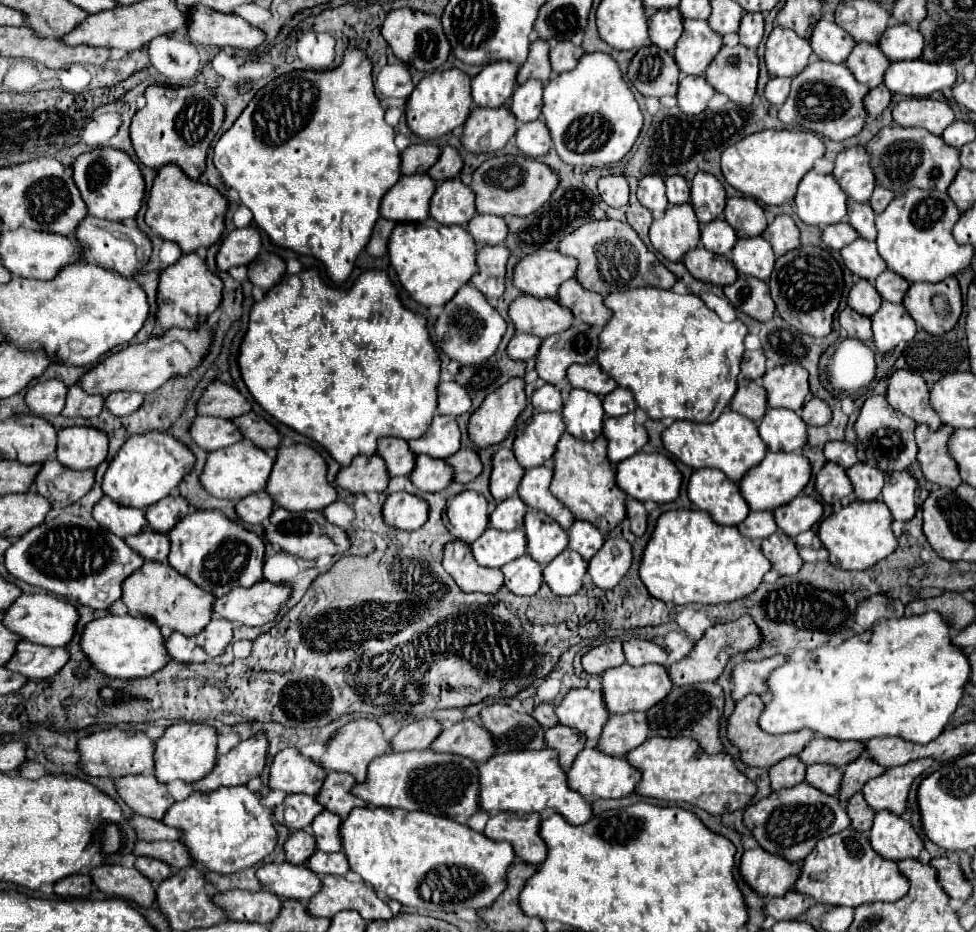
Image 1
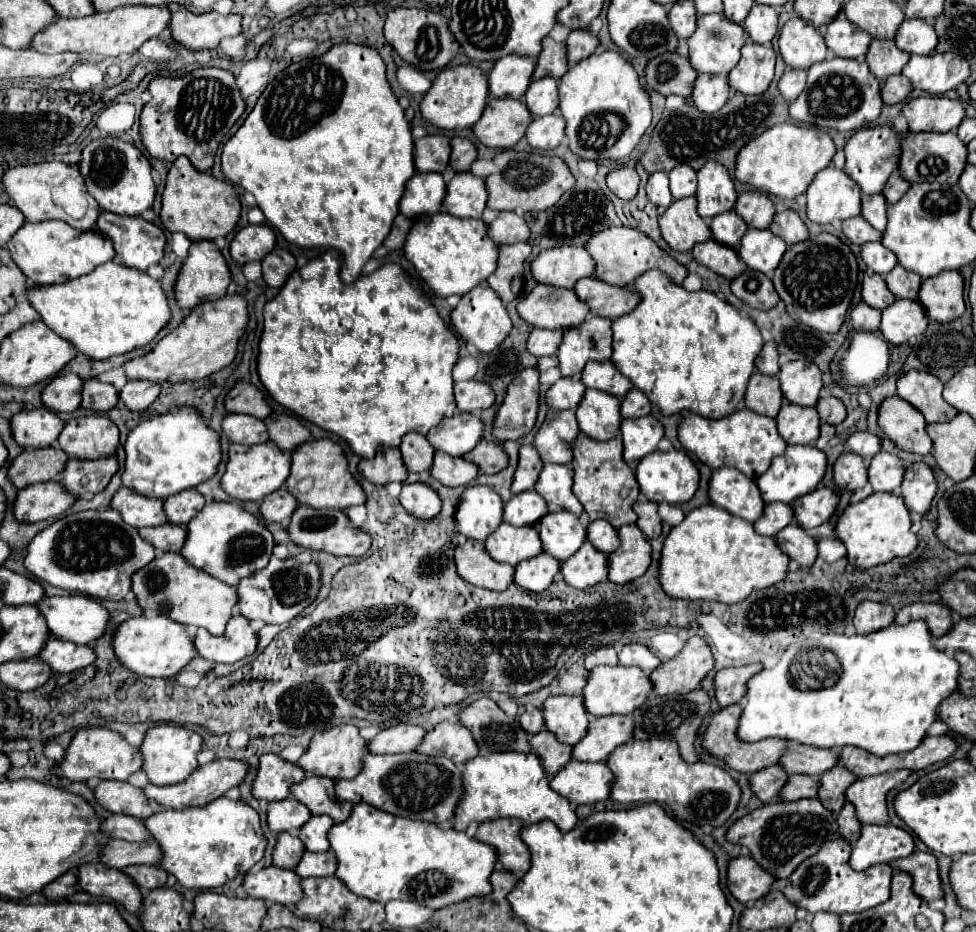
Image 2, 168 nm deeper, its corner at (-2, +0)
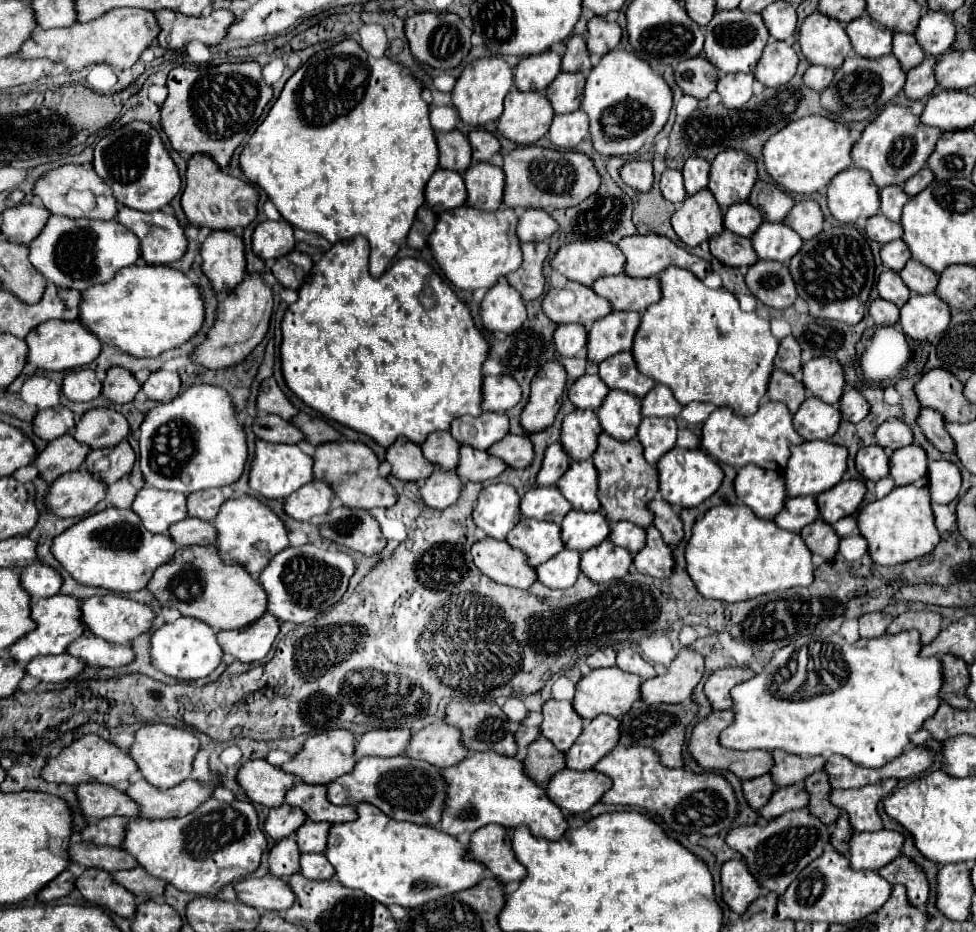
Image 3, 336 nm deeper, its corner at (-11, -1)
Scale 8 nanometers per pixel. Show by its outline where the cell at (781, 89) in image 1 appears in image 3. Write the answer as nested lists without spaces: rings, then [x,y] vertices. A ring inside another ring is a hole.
[[[811,65],[811,67],[805,71],[805,75],[803,75],[803,85],[807,85],[807,89],[821,91],[821,89],[825,89],[825,87],[831,83],[833,75],[835,75],[835,69]]]

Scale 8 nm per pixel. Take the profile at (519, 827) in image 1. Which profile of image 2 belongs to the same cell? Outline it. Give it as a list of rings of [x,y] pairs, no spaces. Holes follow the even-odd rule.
[[[488,820],[486,824],[478,826],[474,836],[478,842],[494,846],[504,870],[516,876],[524,876],[530,868],[528,848],[518,836],[520,828],[522,824],[518,820]]]

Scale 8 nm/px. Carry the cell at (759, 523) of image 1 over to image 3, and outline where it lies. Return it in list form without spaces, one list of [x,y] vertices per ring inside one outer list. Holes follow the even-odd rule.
[[[795,497],[787,499],[783,505],[783,511],[775,515],[775,523],[781,525],[785,531],[801,531],[805,525],[813,523],[819,517],[815,497]]]

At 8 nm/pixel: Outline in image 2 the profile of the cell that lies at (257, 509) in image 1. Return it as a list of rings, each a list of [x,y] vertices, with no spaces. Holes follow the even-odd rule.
[[[280,488],[262,500],[260,512],[268,522],[284,522],[294,514],[298,506],[298,500],[286,488]]]

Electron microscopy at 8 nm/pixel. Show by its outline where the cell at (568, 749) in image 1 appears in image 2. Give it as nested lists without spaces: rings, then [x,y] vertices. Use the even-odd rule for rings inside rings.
[[[546,730],[534,734],[530,740],[530,746],[532,746],[532,752],[542,760],[542,766],[548,776],[554,776],[570,762],[572,746],[566,746],[554,740],[554,736],[550,736]]]

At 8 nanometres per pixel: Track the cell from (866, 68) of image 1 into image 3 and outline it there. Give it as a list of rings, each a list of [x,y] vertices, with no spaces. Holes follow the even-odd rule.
[[[895,33],[893,35],[893,51],[891,53],[899,59],[903,71],[909,71],[909,69],[921,65],[925,59],[925,53],[917,45],[915,37],[907,35],[907,33]]]

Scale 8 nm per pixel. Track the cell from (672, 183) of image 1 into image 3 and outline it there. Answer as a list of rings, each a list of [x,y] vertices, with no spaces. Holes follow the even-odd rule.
[[[689,159],[683,165],[683,179],[685,179],[685,191],[687,195],[695,195],[709,183],[709,163],[705,159]]]

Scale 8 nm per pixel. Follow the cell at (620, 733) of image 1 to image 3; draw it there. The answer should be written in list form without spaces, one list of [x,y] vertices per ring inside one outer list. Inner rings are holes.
[[[599,715],[591,719],[573,747],[565,753],[567,767],[577,771],[593,769],[601,757],[611,753],[619,743],[619,719],[609,715]]]

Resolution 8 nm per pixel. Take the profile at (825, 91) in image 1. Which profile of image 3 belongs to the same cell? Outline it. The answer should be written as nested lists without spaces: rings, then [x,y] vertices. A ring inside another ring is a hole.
[[[849,55],[835,71],[835,81],[831,81],[831,85],[821,91],[821,105],[843,123],[871,119],[901,91],[903,83],[905,71],[895,57],[883,55],[879,59],[867,59],[859,55]]]

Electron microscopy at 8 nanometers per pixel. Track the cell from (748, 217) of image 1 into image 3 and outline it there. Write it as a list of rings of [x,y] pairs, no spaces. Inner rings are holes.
[[[765,181],[755,183],[749,203],[763,213],[763,221],[771,221],[771,223],[781,223],[793,207],[793,201],[785,191]]]

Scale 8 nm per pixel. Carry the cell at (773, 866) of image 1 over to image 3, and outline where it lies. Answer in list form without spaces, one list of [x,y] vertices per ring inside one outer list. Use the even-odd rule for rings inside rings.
[[[733,859],[723,863],[721,867],[721,885],[723,885],[723,901],[735,913],[745,913],[745,909],[761,895],[759,881],[751,877],[743,859]]]

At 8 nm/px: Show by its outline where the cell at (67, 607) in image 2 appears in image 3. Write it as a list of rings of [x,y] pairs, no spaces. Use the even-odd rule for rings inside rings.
[[[113,593],[101,595],[101,597],[89,597],[89,599],[81,601],[81,621],[87,629],[87,633],[91,633],[95,637],[103,637],[105,641],[115,641],[115,643],[133,641],[139,633],[149,629],[153,617],[155,617],[155,613],[147,605],[131,601],[121,595],[113,595]]]

